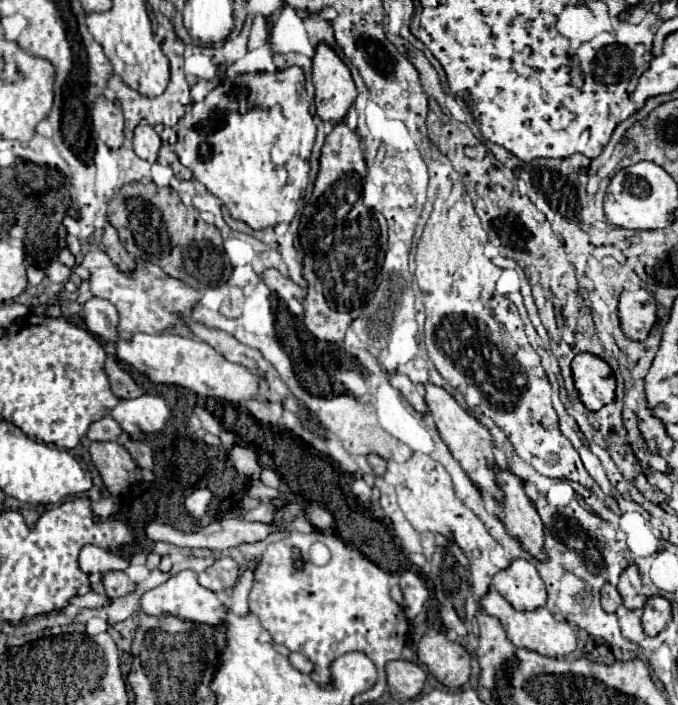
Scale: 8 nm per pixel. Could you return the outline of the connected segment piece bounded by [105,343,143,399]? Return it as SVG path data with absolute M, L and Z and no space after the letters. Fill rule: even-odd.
M107 343L107 363L105 363L105 371L109 375L109 381L111 381L111 389L117 397L121 399L131 399L131 397L141 397L143 395L143 389L131 379L131 375L127 371L123 371L119 365L117 365L117 357L115 357L115 347L113 343Z

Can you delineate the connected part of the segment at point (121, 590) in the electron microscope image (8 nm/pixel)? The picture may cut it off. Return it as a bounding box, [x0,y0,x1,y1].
[103,571,135,599]

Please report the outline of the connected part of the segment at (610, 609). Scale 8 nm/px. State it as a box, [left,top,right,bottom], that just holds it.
[601,583,623,613]

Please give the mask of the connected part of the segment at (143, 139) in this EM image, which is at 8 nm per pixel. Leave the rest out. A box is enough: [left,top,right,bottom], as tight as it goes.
[133,125,161,163]

